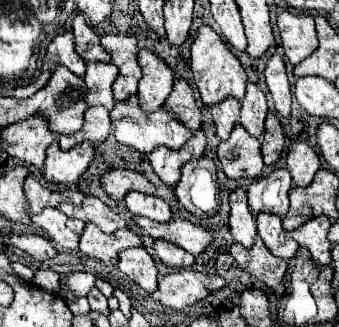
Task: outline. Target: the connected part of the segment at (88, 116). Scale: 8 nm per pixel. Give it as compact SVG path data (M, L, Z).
M90 107L84 113L84 127L74 135L60 137L60 149L72 149L74 145L88 141L92 145L100 145L106 141L110 133L110 113L104 107Z

